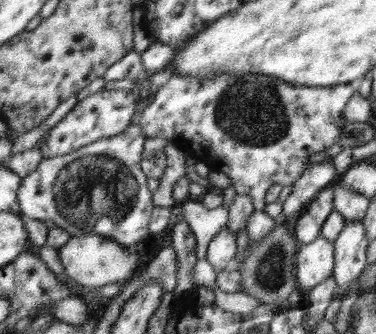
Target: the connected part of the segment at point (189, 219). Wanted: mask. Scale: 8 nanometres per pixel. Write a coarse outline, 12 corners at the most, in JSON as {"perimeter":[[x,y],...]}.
{"perimeter":[[191,196],[181,204],[203,259],[214,235],[227,228],[229,209],[206,208]]}

